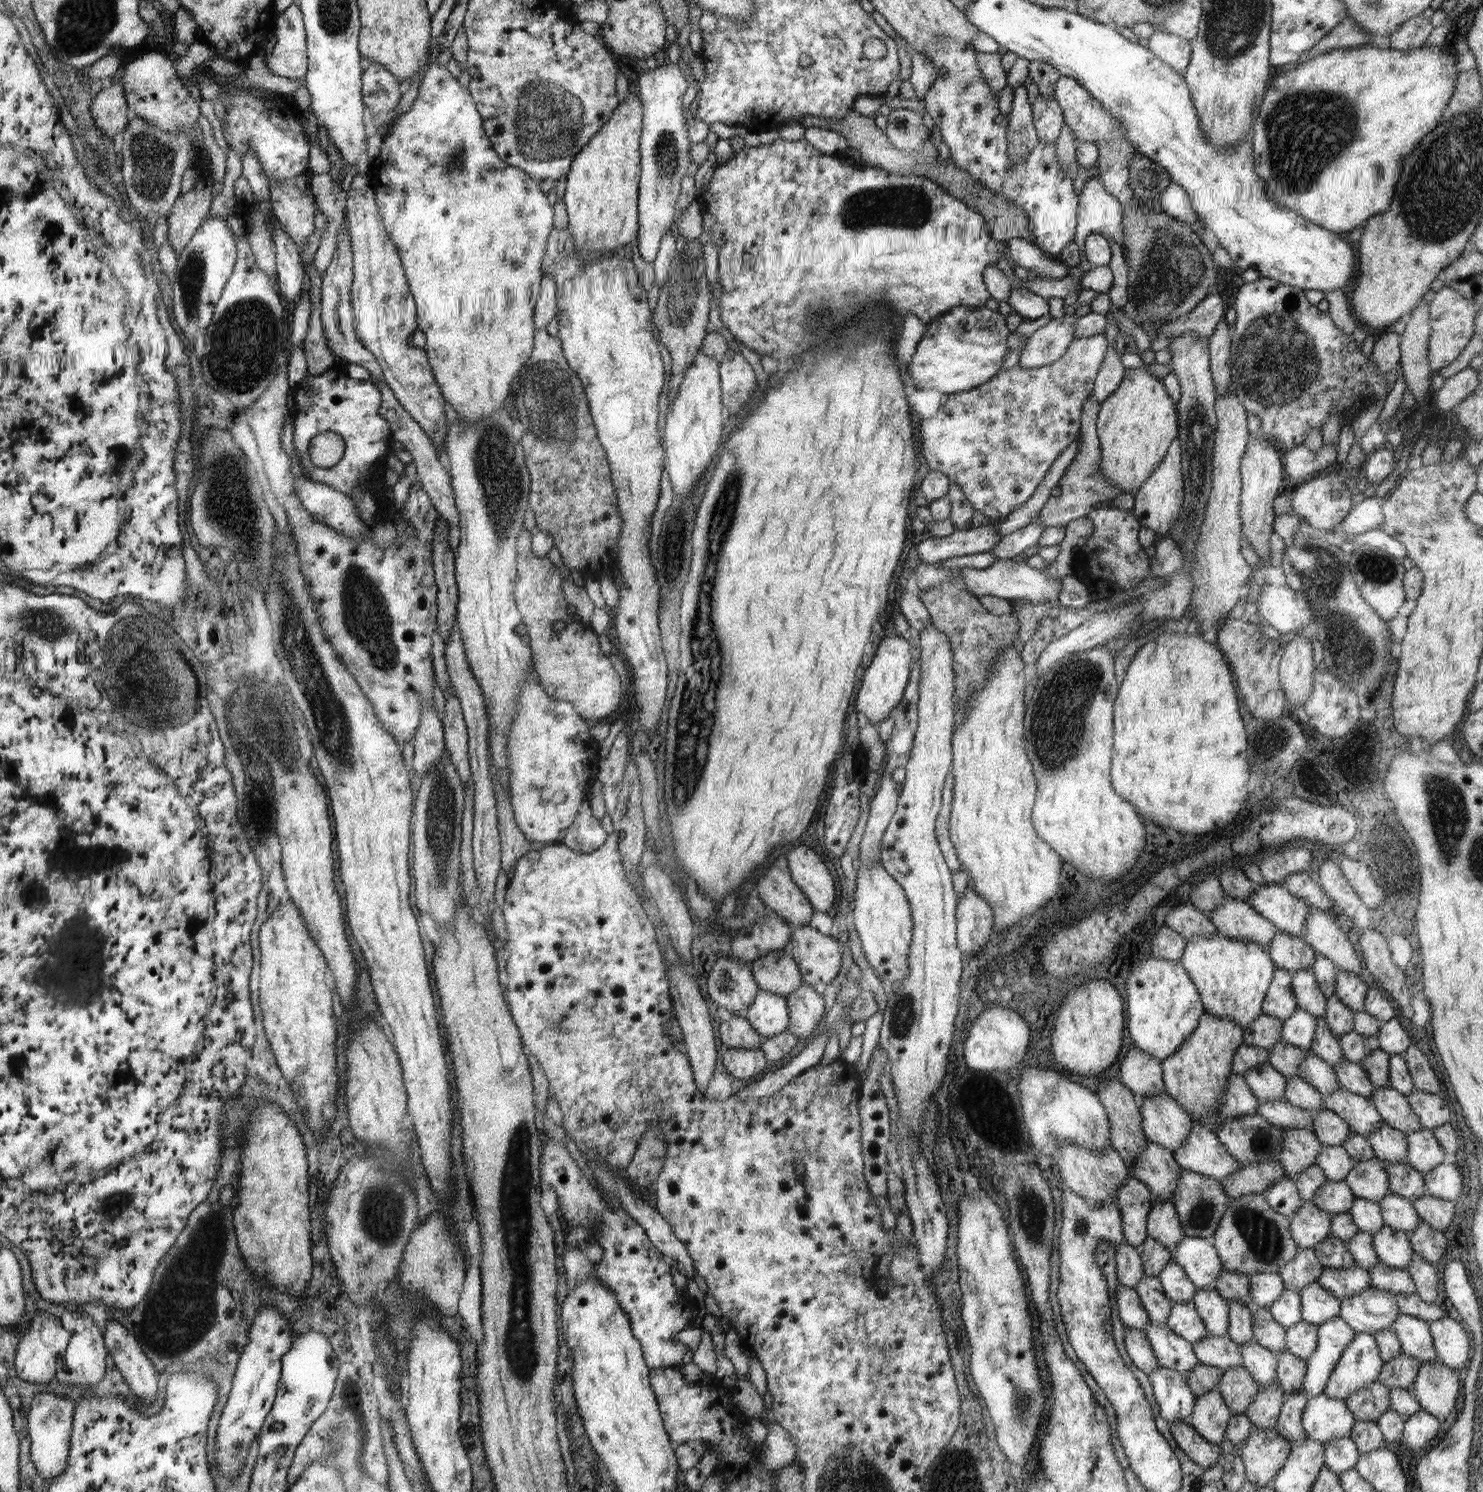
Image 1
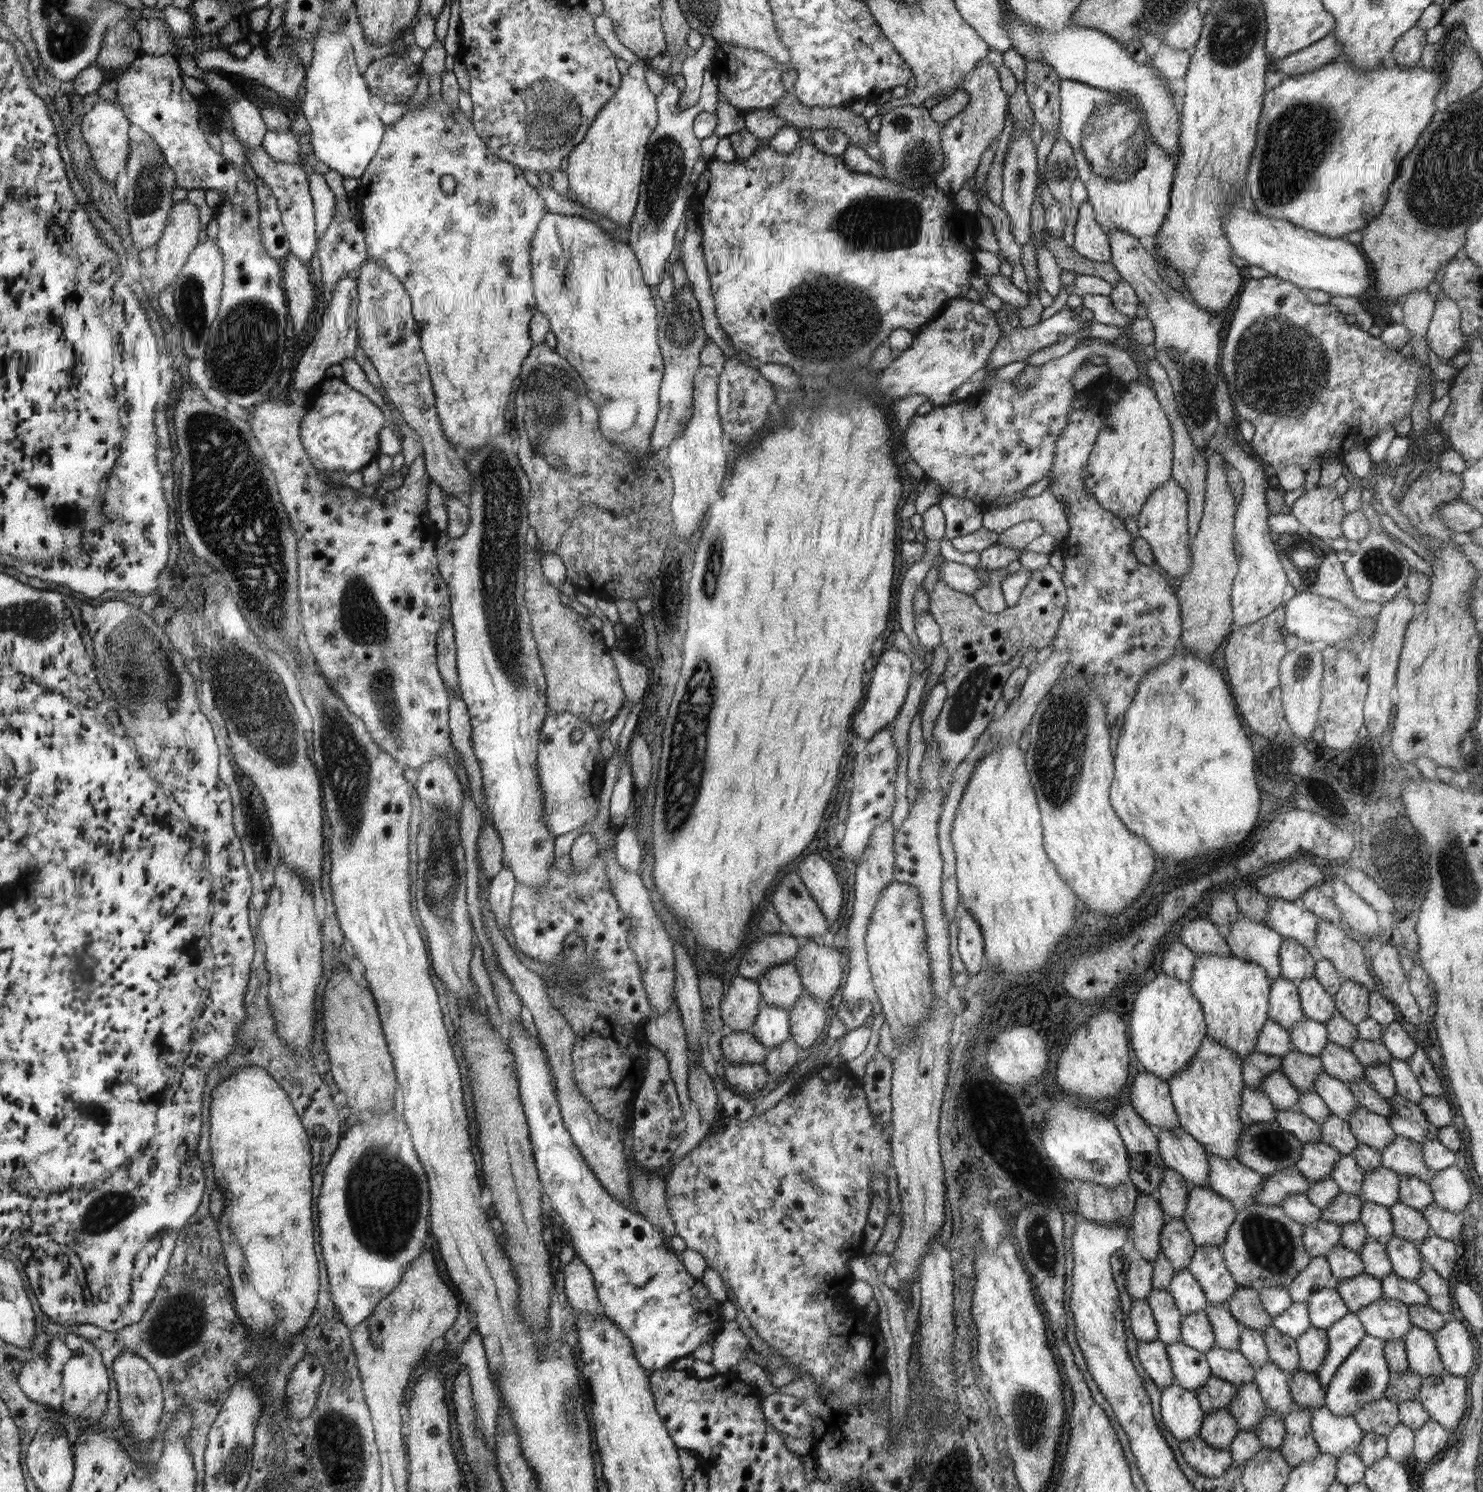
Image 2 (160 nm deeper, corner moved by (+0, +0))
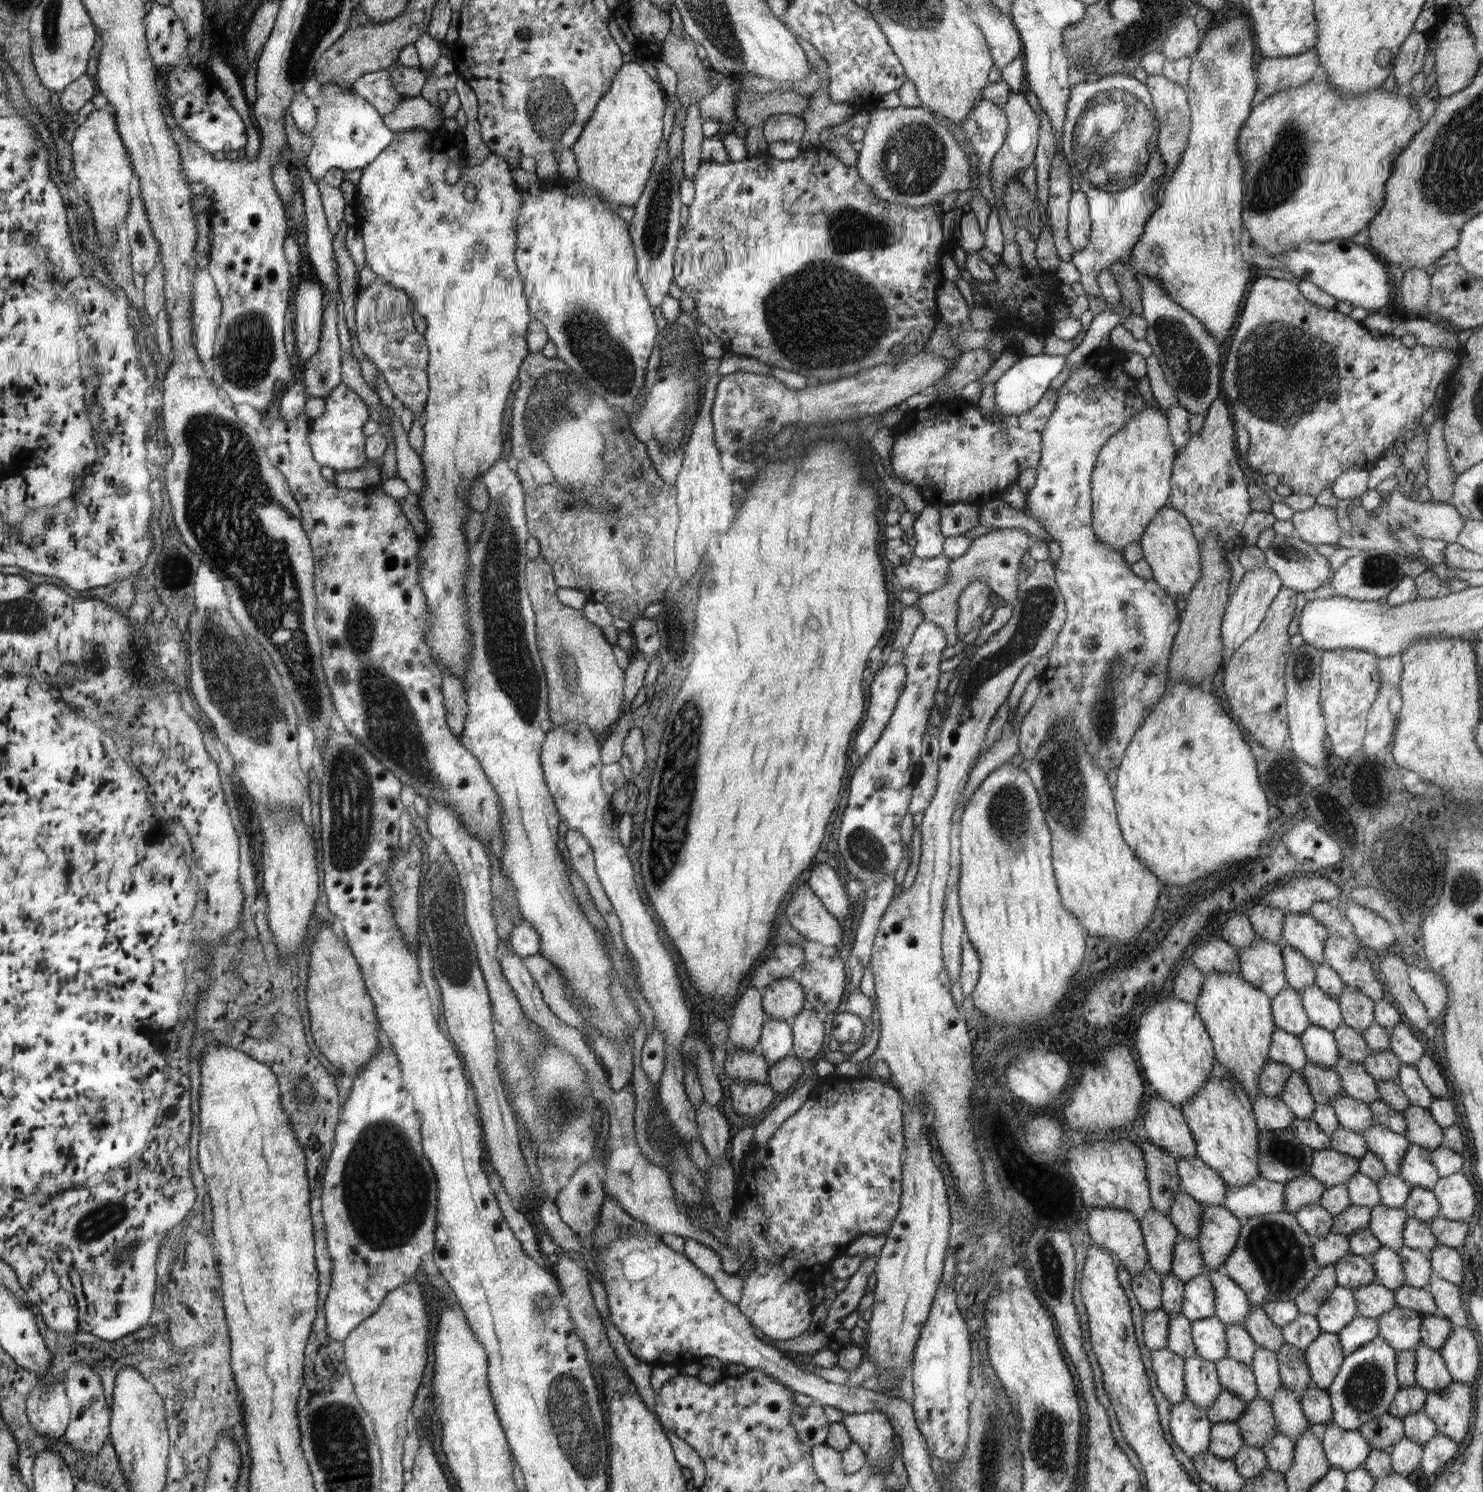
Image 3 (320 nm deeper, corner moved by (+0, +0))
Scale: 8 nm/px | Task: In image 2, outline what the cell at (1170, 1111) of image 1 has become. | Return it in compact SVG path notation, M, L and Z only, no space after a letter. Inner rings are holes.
M1180 1124L1174 1130L1154 1130L1167 1168L1181 1174L1190 1185L1208 1187L1210 1163L1204 1147L1181 1128Z

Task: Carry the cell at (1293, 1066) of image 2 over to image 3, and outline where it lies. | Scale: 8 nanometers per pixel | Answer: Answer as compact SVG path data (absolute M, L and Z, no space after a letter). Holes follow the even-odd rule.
M1309 1062L1300 1074L1308 1083L1314 1100L1320 1104L1330 1105L1339 1094L1345 1093L1340 1077L1332 1067L1318 1066L1317 1063Z

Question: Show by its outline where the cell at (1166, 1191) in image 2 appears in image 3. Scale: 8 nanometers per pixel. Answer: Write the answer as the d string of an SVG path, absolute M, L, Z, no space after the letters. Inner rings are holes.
M1180 1190L1175 1196L1168 1218L1180 1235L1197 1241L1200 1234L1203 1207L1192 1196L1186 1194L1184 1190Z

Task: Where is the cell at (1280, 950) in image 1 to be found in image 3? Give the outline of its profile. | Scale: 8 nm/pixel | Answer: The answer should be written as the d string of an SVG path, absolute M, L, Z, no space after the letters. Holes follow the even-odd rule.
M1292 946L1281 947L1287 983L1298 992L1315 983L1315 966Z

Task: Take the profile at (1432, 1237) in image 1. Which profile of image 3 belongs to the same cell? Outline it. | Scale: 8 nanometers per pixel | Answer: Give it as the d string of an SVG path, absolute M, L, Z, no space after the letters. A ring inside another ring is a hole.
M1437 1244L1428 1257L1435 1277L1452 1284L1462 1285L1464 1280L1464 1260L1459 1249Z

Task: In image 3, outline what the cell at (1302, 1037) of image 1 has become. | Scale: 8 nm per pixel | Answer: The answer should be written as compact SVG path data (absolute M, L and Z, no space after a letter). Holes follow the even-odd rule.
M1311 1024L1299 1038L1308 1062L1332 1068L1337 1065L1340 1054L1332 1032Z

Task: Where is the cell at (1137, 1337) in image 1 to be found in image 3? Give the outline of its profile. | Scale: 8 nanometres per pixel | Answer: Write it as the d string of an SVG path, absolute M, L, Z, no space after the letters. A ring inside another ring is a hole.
M1168 1348L1151 1350L1152 1373L1158 1389L1172 1404L1178 1405L1187 1398L1184 1386L1184 1359Z

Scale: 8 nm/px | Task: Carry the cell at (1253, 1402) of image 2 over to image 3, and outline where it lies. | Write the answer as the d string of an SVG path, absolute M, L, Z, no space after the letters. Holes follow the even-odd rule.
M1256 1396L1254 1401L1247 1404L1243 1415L1237 1420L1237 1426L1246 1445L1264 1448L1276 1433L1271 1405Z

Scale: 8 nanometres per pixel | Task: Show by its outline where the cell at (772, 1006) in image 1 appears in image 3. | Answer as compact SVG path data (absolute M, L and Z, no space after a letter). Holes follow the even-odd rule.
M770 1019L766 1020L763 1026L758 1050L769 1064L787 1058L792 1050L792 1031L794 1030L790 1030L788 1023Z

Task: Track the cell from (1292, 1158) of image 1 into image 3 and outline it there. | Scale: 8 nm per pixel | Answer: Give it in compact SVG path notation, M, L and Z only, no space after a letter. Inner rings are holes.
M1332 1148L1316 1150L1310 1163L1309 1173L1328 1189L1348 1185L1353 1174L1359 1172L1360 1161Z

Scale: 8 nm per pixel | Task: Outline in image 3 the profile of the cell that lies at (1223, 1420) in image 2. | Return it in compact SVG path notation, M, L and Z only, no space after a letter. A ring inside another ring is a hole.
M1214 1423L1210 1431L1209 1451L1223 1459L1233 1459L1245 1445L1237 1423Z

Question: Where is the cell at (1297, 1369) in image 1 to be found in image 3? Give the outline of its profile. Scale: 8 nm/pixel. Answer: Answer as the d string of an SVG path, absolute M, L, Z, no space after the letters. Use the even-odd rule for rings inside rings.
M1312 1385L1306 1387L1299 1395L1302 1410L1310 1425L1328 1425L1332 1421L1333 1410L1328 1392Z

